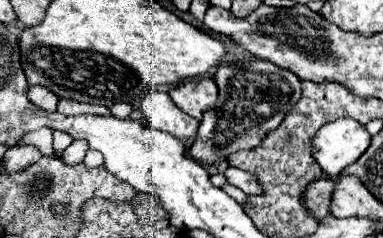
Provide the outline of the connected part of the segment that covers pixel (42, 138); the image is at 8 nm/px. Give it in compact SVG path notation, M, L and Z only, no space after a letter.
M46 128L45 130L37 130L26 133L19 145L34 145L38 147L44 155L54 155L54 149L52 149L53 143L53 130Z

